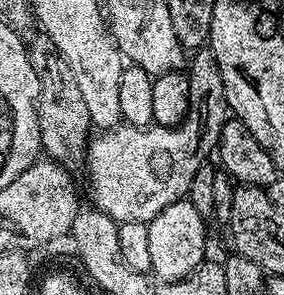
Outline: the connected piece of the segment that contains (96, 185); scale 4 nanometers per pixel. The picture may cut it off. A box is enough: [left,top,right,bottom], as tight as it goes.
[87,47,231,223]

